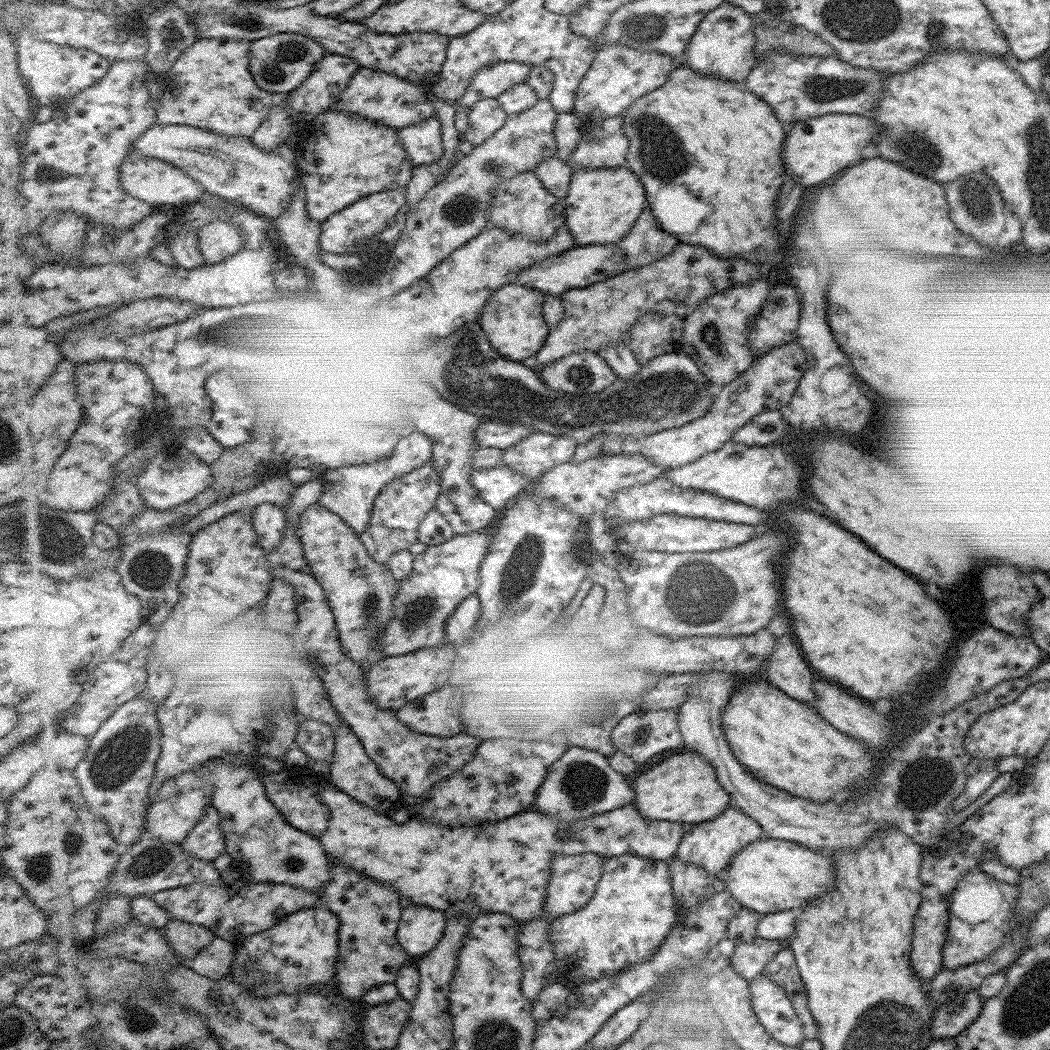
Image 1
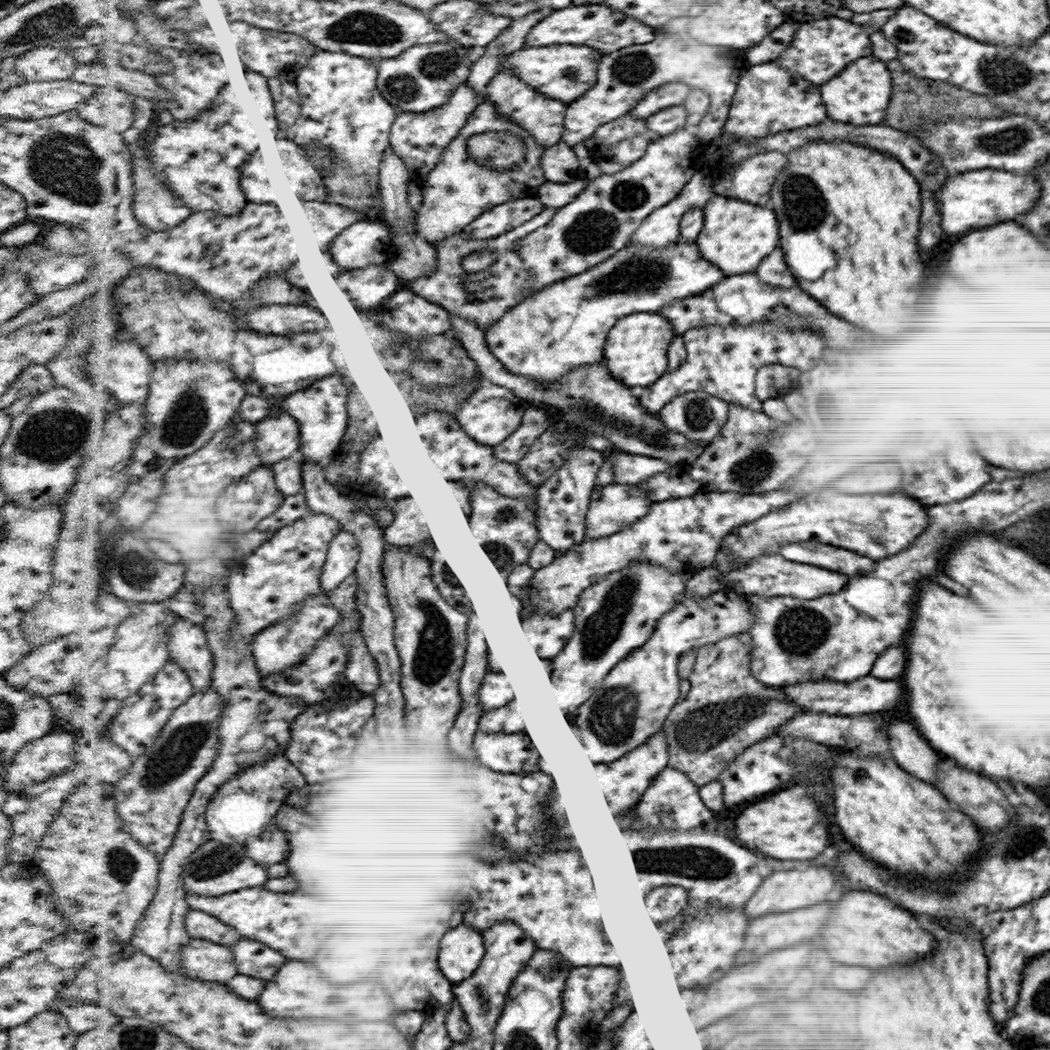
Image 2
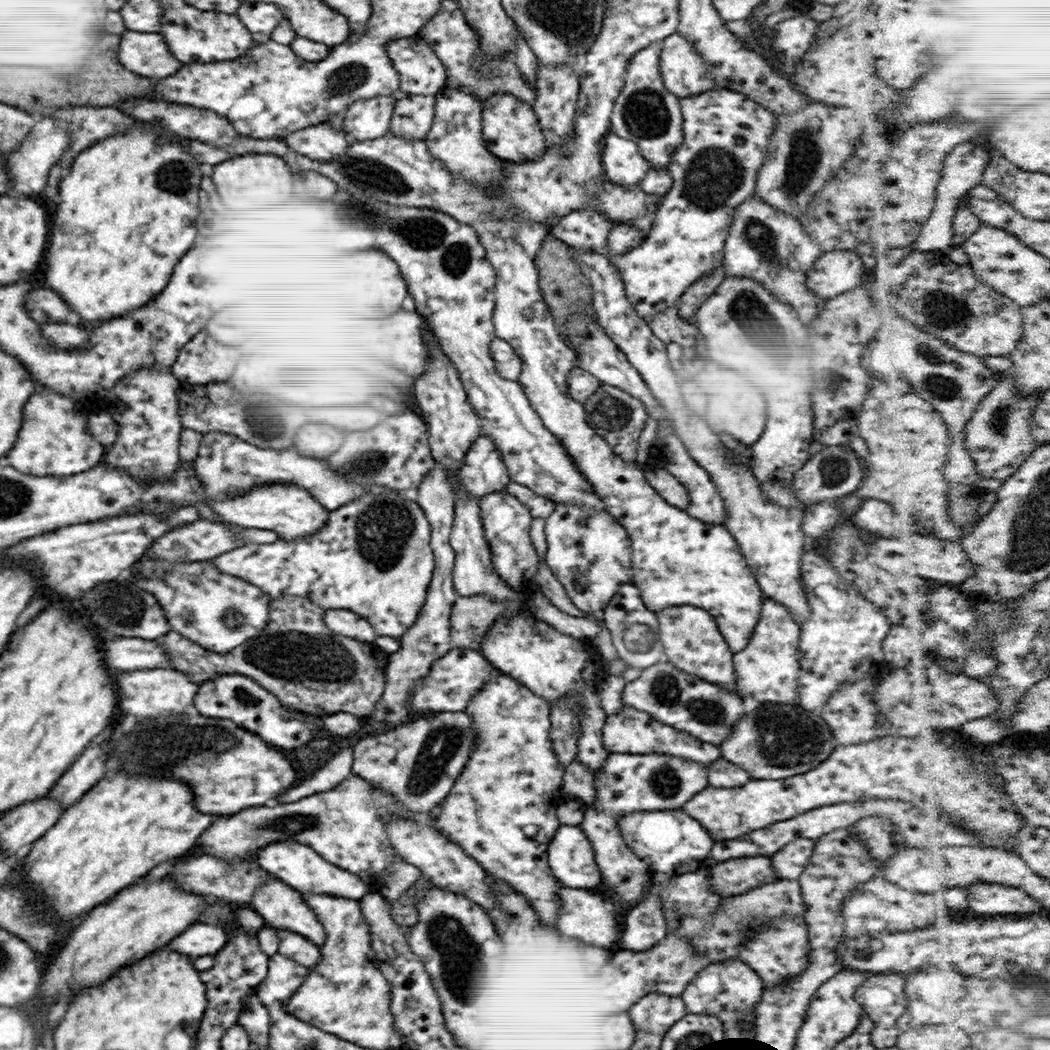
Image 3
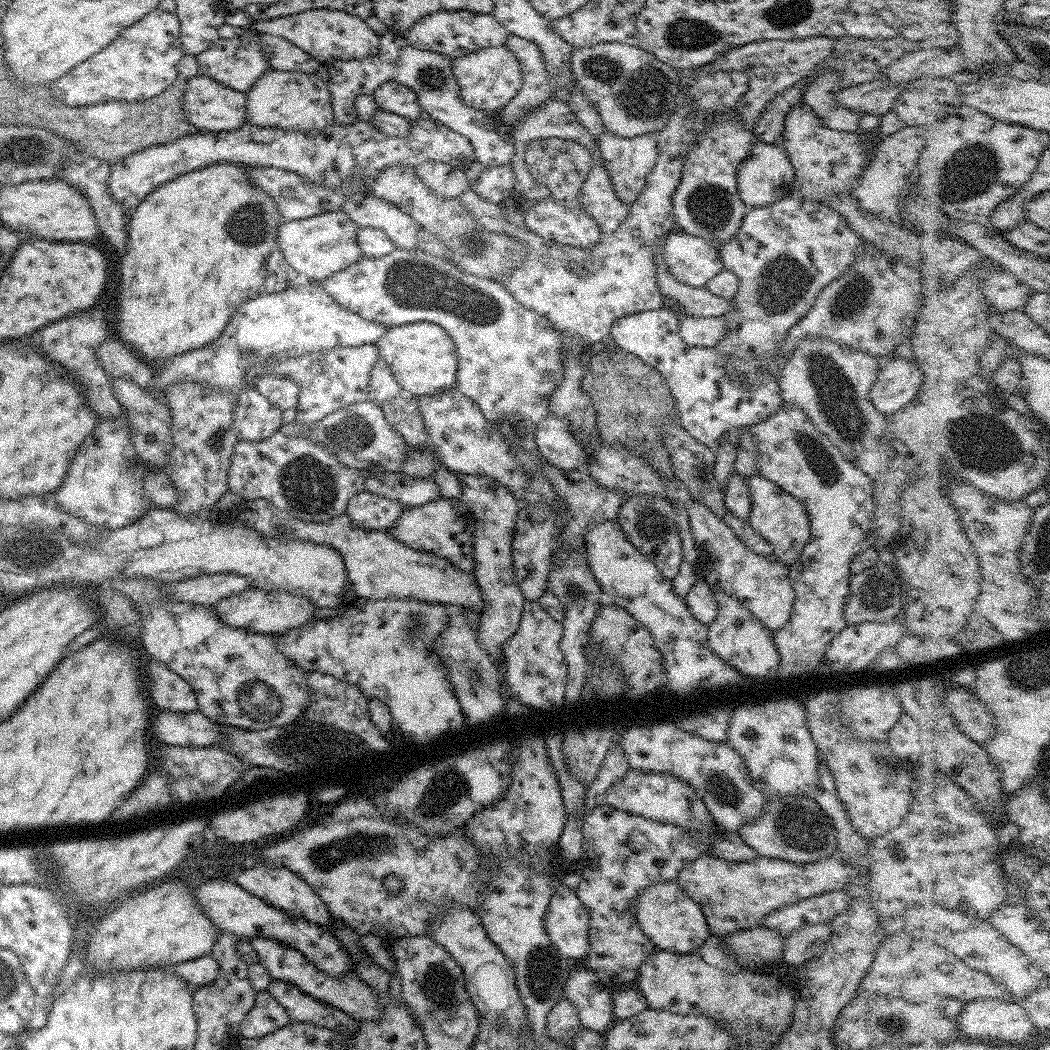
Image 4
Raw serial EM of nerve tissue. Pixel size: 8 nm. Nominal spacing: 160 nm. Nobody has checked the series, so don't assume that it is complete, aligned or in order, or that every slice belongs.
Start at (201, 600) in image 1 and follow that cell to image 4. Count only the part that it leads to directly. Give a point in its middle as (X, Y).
(726, 564)

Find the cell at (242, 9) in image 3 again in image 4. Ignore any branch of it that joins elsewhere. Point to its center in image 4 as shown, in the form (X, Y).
(429, 74)

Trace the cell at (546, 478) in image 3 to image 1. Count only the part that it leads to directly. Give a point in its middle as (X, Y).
(452, 294)

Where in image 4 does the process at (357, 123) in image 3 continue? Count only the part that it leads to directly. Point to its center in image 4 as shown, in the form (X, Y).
(448, 181)

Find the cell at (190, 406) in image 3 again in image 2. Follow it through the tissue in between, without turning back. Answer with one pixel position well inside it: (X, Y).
(755, 454)

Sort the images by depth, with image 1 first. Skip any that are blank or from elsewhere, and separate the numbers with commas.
1, 2, 4, 3

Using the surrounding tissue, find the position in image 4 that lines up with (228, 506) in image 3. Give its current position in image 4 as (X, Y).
(260, 578)

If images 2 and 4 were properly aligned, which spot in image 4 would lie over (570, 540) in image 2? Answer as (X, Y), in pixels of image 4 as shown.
(498, 567)

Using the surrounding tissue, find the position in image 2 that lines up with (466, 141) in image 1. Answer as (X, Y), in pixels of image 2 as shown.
(600, 164)

